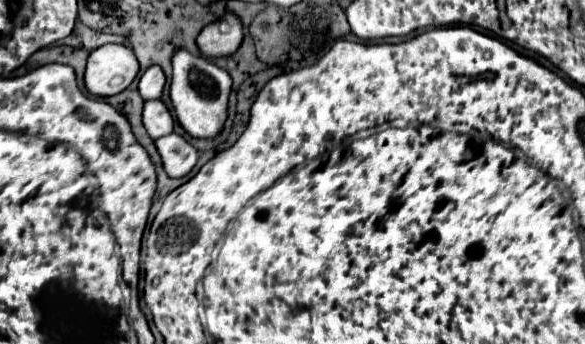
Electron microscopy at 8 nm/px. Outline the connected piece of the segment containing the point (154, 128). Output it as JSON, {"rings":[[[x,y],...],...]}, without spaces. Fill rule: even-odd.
{"rings":[[[146,101],[142,121],[152,139],[160,139],[160,137],[172,133],[174,121],[162,101]]]}

